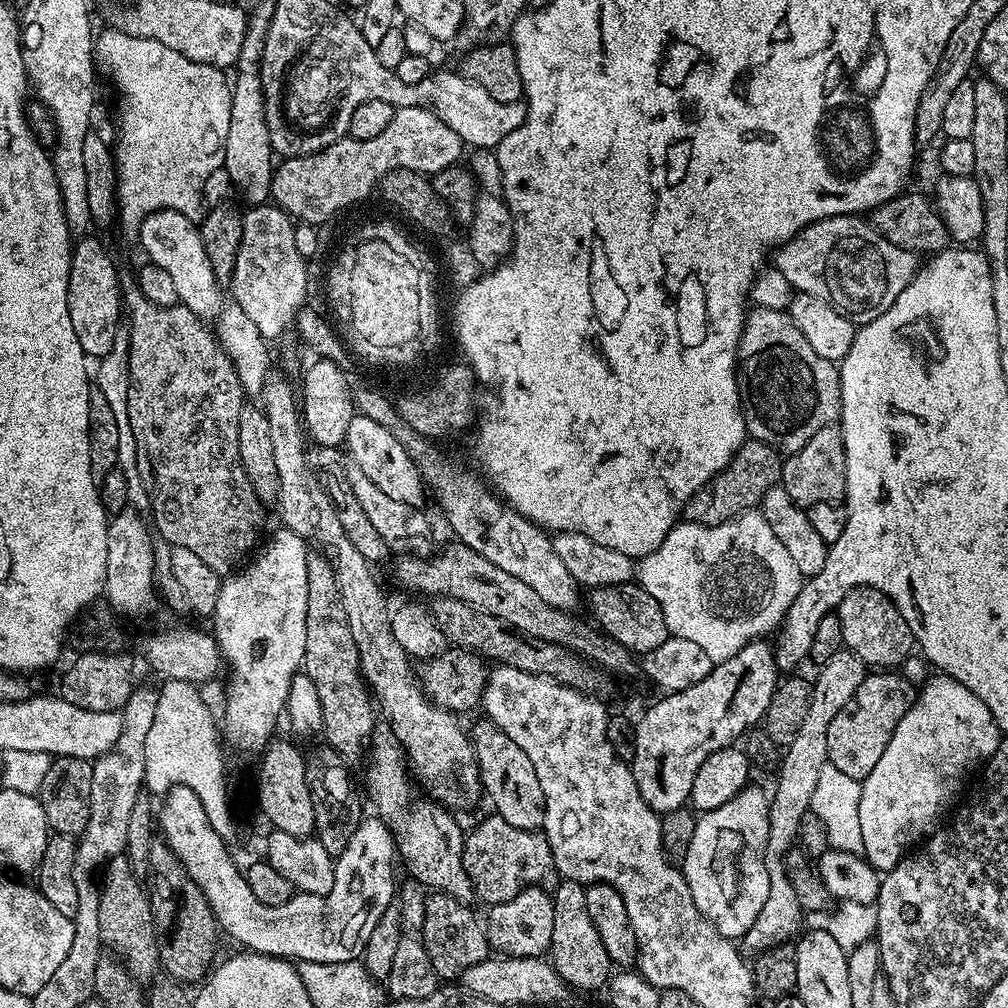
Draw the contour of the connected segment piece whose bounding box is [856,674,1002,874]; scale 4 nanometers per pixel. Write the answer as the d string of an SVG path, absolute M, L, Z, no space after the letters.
M932 675L936 676L930 677L921 688L919 685L910 710L902 714L902 722L898 722L898 730L894 730L894 738L890 738L882 758L878 758L874 770L870 770L860 786L856 820L862 825L863 855L868 863L884 874L899 866L909 850L915 849L941 827L940 819L953 811L957 803L956 795L963 790L968 775L972 771L975 773L981 762L987 762L992 757L1002 739L994 714L990 714L986 702L982 702L974 690L966 690L962 682L949 676Z

